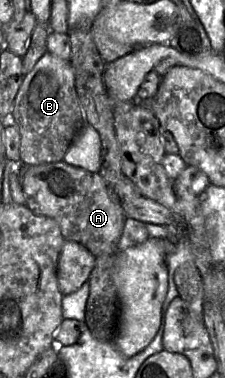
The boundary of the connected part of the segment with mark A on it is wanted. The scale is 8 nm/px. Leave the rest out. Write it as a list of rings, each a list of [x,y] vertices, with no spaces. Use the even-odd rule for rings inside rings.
[[[64,161],[41,165],[20,165],[26,206],[36,215],[54,219],[65,241],[74,241],[95,257],[115,255],[126,216],[121,201],[98,172],[89,172]]]

